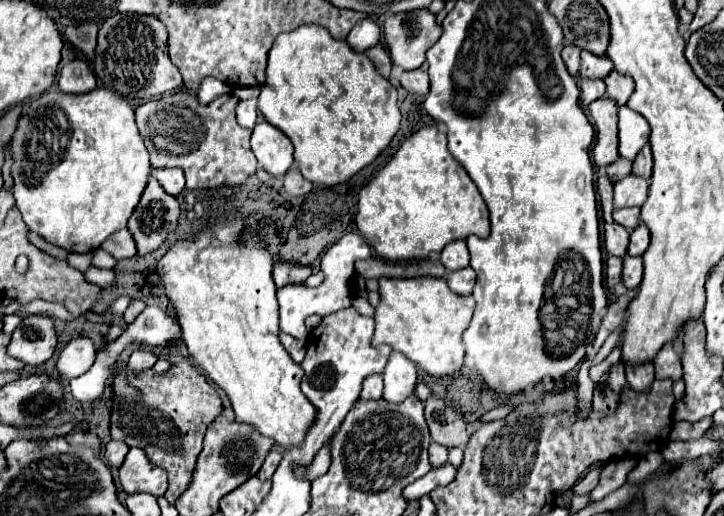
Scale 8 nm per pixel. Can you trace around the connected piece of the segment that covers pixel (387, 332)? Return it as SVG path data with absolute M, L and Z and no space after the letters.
M379 278L381 302L375 308L373 346L387 344L431 376L453 374L463 364L463 332L471 322L473 296L453 294L443 278Z

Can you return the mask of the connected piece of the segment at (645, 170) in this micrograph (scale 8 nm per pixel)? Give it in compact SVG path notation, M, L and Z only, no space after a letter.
M643 146L641 152L637 154L637 158L633 160L633 174L641 176L641 178L651 178L651 168L653 168L653 156L651 156L651 148Z

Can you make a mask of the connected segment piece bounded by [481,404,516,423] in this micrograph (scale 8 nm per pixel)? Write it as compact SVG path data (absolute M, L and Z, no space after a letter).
M507 404L494 408L493 410L487 412L481 417L481 422L487 423L501 418L505 418L505 416L507 416L507 414L509 414L509 412L512 412L515 408L516 406L513 404Z

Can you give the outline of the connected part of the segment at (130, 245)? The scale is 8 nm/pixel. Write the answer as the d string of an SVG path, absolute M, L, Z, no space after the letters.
M127 228L123 230L117 230L115 234L111 234L103 244L101 248L105 252L109 252L115 260L123 260L123 258L133 258L137 254L135 250L135 242L133 242L133 236L129 234Z

